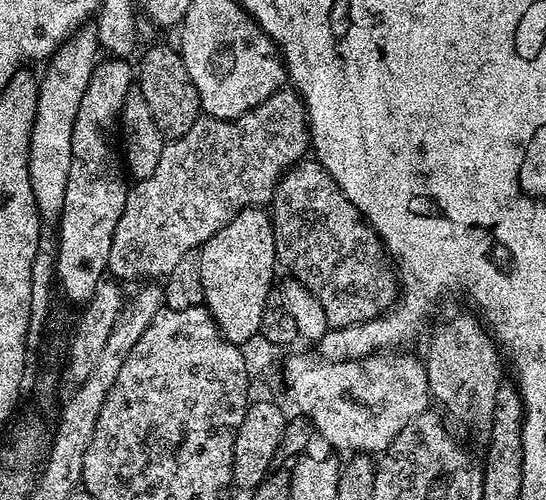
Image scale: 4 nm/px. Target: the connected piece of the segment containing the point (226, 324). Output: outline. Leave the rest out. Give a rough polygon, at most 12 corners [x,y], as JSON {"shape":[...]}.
{"shape":[[242,210],[198,251],[203,307],[257,339],[278,273],[271,215]]}

